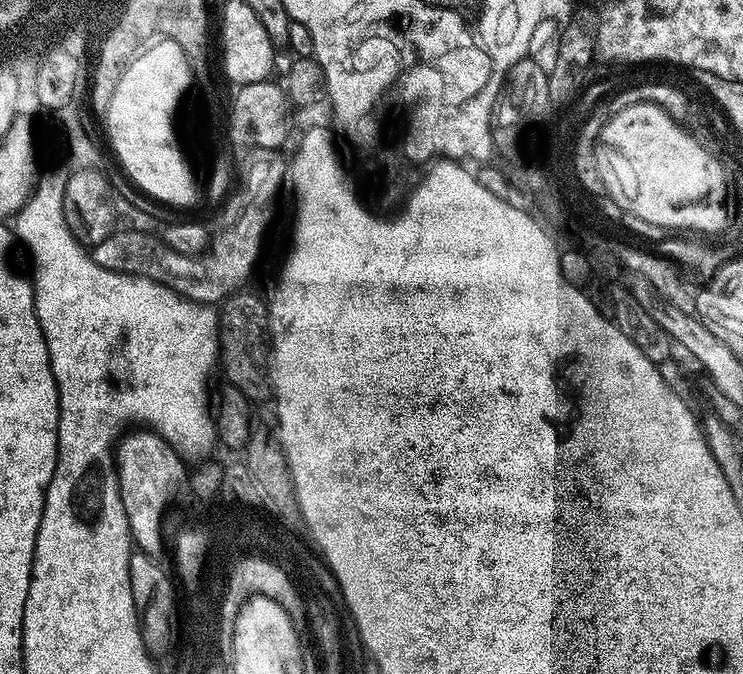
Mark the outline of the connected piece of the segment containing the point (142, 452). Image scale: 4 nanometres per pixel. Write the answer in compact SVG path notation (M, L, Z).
M148 430L133 431L136 432L133 436L125 435L115 449L114 459L118 465L120 501L126 510L133 545L156 558L161 555L160 547L164 544L164 511L184 480L185 461L163 435L144 431Z

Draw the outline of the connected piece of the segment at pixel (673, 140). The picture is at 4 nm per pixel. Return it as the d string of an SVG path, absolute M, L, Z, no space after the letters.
M630 108L620 110L602 126L596 141L596 162L598 172L605 183L606 194L624 208L625 213L644 219L646 223L664 227L685 228L688 232L708 232L715 234L724 225L726 211L724 207L724 184L721 181L720 168L684 136L682 126L668 120L656 111L656 108Z

